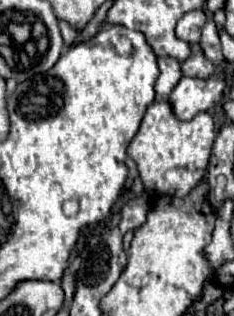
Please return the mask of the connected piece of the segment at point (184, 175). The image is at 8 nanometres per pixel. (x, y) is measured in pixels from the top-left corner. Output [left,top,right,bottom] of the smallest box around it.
[127,100,215,198]

